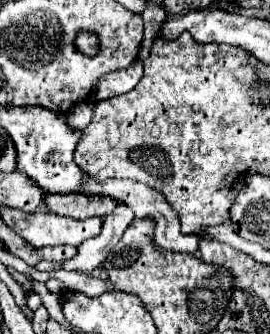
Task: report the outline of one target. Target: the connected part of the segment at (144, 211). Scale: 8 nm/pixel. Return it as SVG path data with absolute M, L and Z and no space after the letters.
M85 177L85 183L83 183L83 193L91 193L91 195L109 195L117 201L123 201L127 203L135 217L151 217L155 221L155 245L161 247L161 249L167 249L167 251L179 251L179 253L191 253L195 255L197 253L197 243L199 243L199 237L197 235L183 235L181 233L181 223L179 223L179 217L175 215L173 207L165 201L165 197L143 185L143 183L137 183L137 181L131 181L131 179L107 179L103 183L91 179L91 177Z

